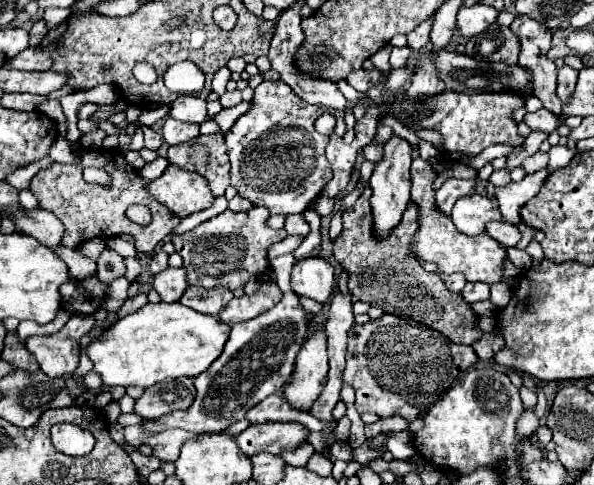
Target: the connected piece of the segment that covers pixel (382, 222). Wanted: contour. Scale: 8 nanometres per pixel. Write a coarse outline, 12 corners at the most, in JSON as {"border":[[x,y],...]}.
{"border":[[392,136],[370,178],[374,236],[410,202],[412,148]]}

